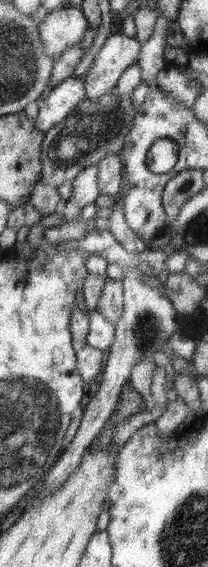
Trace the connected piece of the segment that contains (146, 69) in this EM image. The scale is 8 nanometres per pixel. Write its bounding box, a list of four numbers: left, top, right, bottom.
[136,16,172,85]

